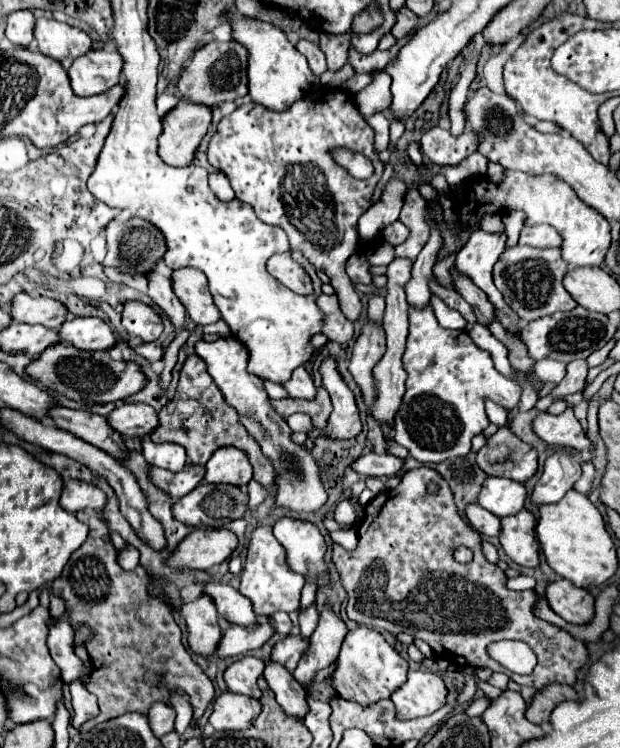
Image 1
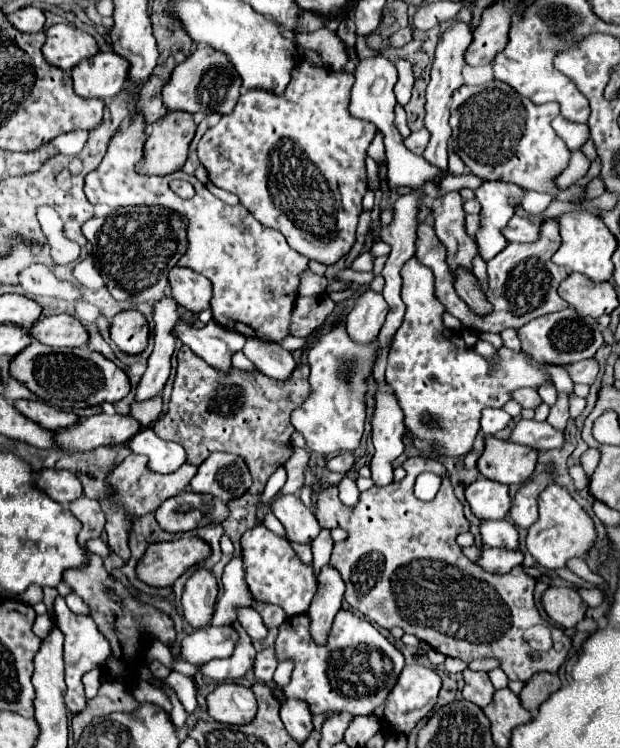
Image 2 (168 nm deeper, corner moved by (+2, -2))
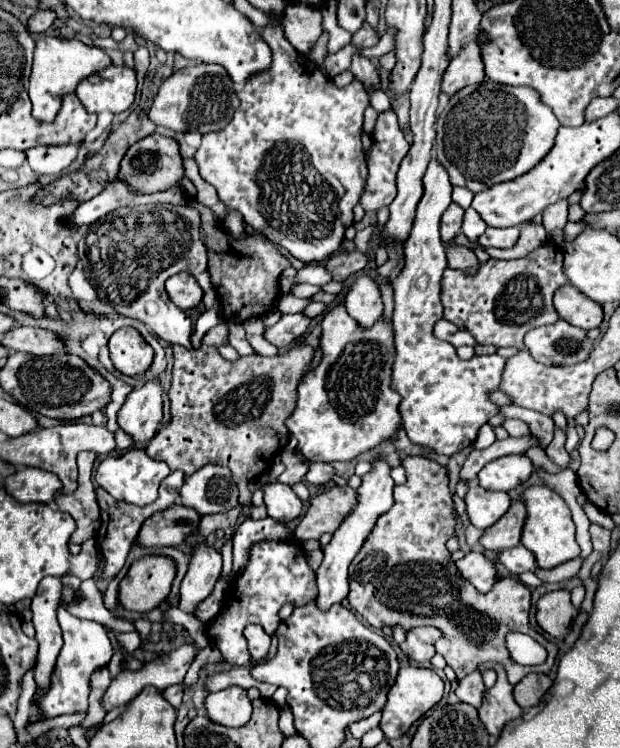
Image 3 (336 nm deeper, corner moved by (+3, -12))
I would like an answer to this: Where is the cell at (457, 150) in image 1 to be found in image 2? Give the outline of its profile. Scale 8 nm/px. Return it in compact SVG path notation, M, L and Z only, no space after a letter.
M426 128L418 130L418 132L412 132L408 138L404 138L404 146L412 152L412 154L422 154L422 150L426 148L426 142L430 140L430 134Z

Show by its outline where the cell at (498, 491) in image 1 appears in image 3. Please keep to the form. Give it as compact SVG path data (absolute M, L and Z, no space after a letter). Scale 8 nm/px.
M471 484L465 496L467 514L473 526L489 528L509 510L509 494L505 492L489 492L479 484Z

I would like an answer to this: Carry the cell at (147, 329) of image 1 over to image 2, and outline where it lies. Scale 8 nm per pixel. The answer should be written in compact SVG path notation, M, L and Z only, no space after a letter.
M124 310L114 316L110 338L126 354L140 354L148 344L148 322L138 310Z

